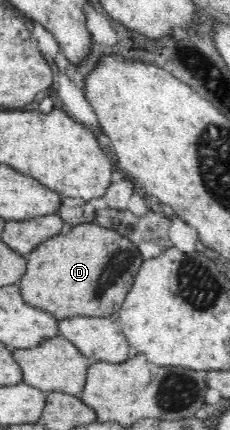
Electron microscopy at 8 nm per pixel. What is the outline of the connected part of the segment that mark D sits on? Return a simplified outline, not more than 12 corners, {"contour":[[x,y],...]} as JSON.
{"contour":[[88,222],[25,256],[24,301],[56,316],[115,316],[136,244]]}

